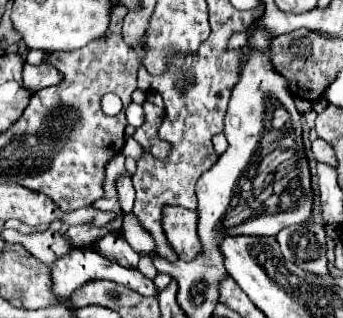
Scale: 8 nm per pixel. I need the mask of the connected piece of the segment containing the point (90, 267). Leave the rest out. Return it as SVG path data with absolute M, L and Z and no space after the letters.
M74 249L70 251L68 255L60 257L52 267L50 267L50 275L52 275L52 291L56 293L56 297L62 301L64 297L70 297L72 291L76 291L78 287L82 287L86 281L92 281L92 279L108 279L108 281L114 281L118 285L124 285L140 295L146 295L146 297L156 297L158 295L158 287L154 285L152 279L144 277L138 269L126 269L126 267L120 267L104 257L100 257L96 251L92 249Z

